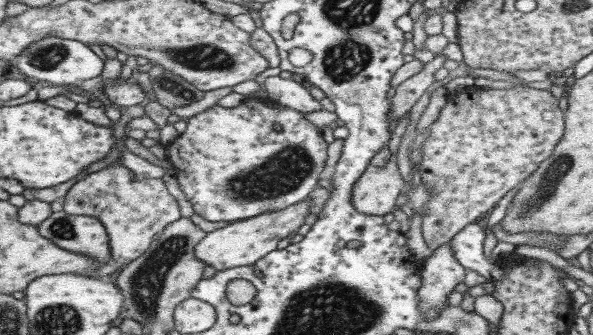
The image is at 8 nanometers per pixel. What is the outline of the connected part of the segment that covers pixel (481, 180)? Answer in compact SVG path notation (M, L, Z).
M525 83L515 84L511 89L489 89L481 91L479 88L470 87L461 93L448 93L445 106L441 109L437 119L427 128L429 135L422 144L423 159L420 162L420 173L426 187L433 192L431 200L426 204L426 216L422 220L422 235L431 250L437 250L440 246L447 244L450 240L468 224L482 221L493 210L499 200L513 190L517 184L522 183L537 167L547 159L555 150L555 146L561 140L564 133L564 113L559 108L559 99L554 97L550 91L539 90L528 87Z

